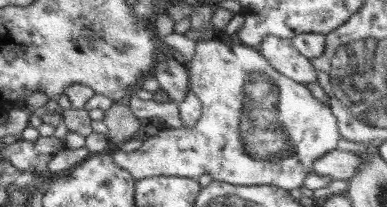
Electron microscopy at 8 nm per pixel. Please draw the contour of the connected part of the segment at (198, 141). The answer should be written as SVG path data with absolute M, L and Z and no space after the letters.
M215 36L205 37L199 39L197 44L197 50L195 56L191 59L189 64L189 70L192 75L192 92L197 93L201 97L204 105L204 114L199 123L195 127L173 129L167 128L162 130L157 136L151 136L144 141L143 145L135 151L126 153L119 150L114 154L114 159L121 168L133 173L135 179L147 179L157 176L167 177L189 177L191 179L201 179L203 175L210 175L213 179L224 181L225 183L237 184L237 185L268 185L285 188L287 191L291 189L300 189L303 186L306 175L313 172L313 167L316 160L323 158L326 153L337 149L338 141L342 138L340 136L337 119L328 104L325 104L317 99L307 89L306 85L297 83L285 75L277 71L276 68L269 63L268 59L265 59L264 55L261 55L260 51L256 48L246 46L245 44L237 43L236 45L229 45L229 43L223 43L223 41L217 39Z

